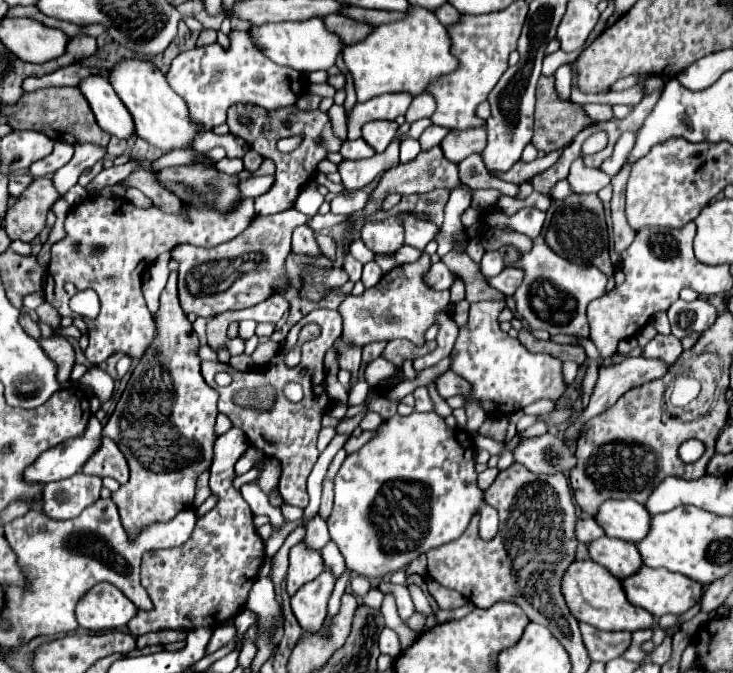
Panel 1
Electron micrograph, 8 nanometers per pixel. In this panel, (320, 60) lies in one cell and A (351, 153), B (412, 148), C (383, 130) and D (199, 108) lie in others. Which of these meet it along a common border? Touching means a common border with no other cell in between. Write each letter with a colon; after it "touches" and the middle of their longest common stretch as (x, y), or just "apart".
A: apart
B: apart
C: apart
D: touches (269, 57)

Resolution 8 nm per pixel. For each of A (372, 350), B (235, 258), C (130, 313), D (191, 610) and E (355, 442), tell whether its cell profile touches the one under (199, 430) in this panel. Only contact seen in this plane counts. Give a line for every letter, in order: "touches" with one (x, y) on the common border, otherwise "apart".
A: apart
B: touches (177, 295)
C: touches (152, 340)
D: touches (212, 453)
E: apart

